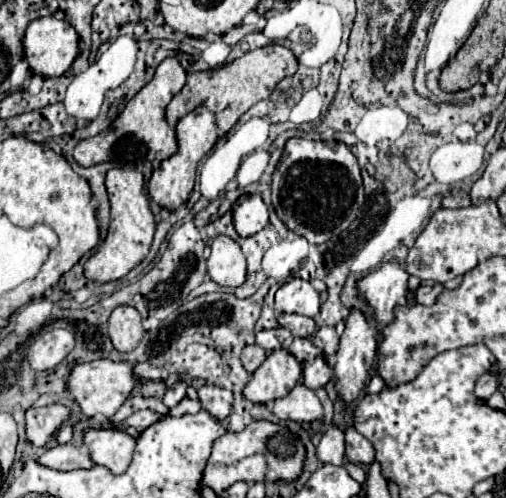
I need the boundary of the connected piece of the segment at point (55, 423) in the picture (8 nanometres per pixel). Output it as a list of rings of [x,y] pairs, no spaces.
[[[51,404],[43,408],[29,408],[27,412],[27,440],[33,446],[45,446],[49,438],[59,430],[63,422],[73,416],[73,410],[63,404]]]

